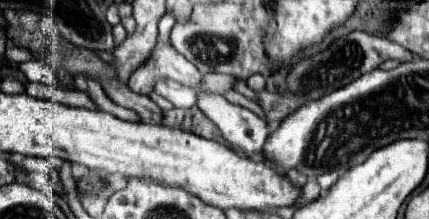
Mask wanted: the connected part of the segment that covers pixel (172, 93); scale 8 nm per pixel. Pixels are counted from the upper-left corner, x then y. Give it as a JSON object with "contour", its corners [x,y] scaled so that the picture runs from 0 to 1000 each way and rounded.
{"contour":[[[368,370],[359,388],[359,416],[373,425],[378,443],[387,443],[392,461],[401,461],[406,489],[420,489],[420,498],[452,489],[462,461],[462,434],[466,434],[466,416],[434,397],[424,379],[410,379],[410,370]]]}

